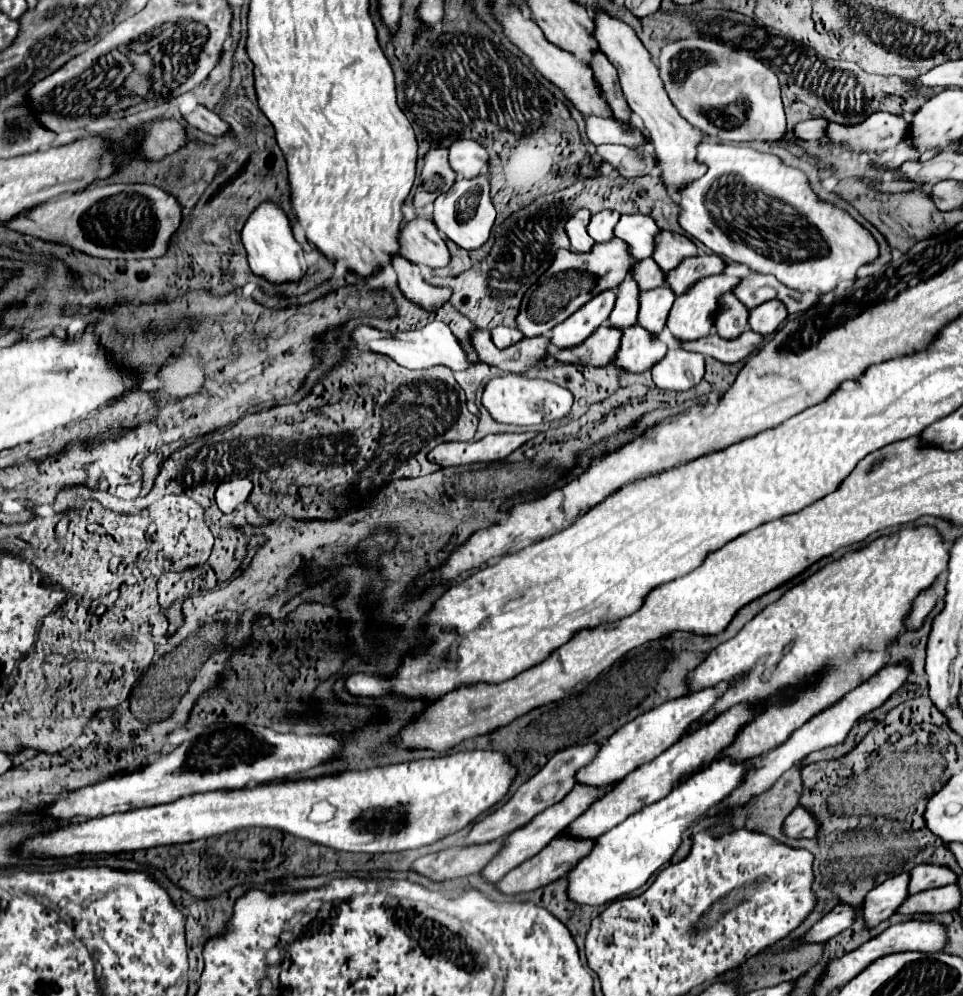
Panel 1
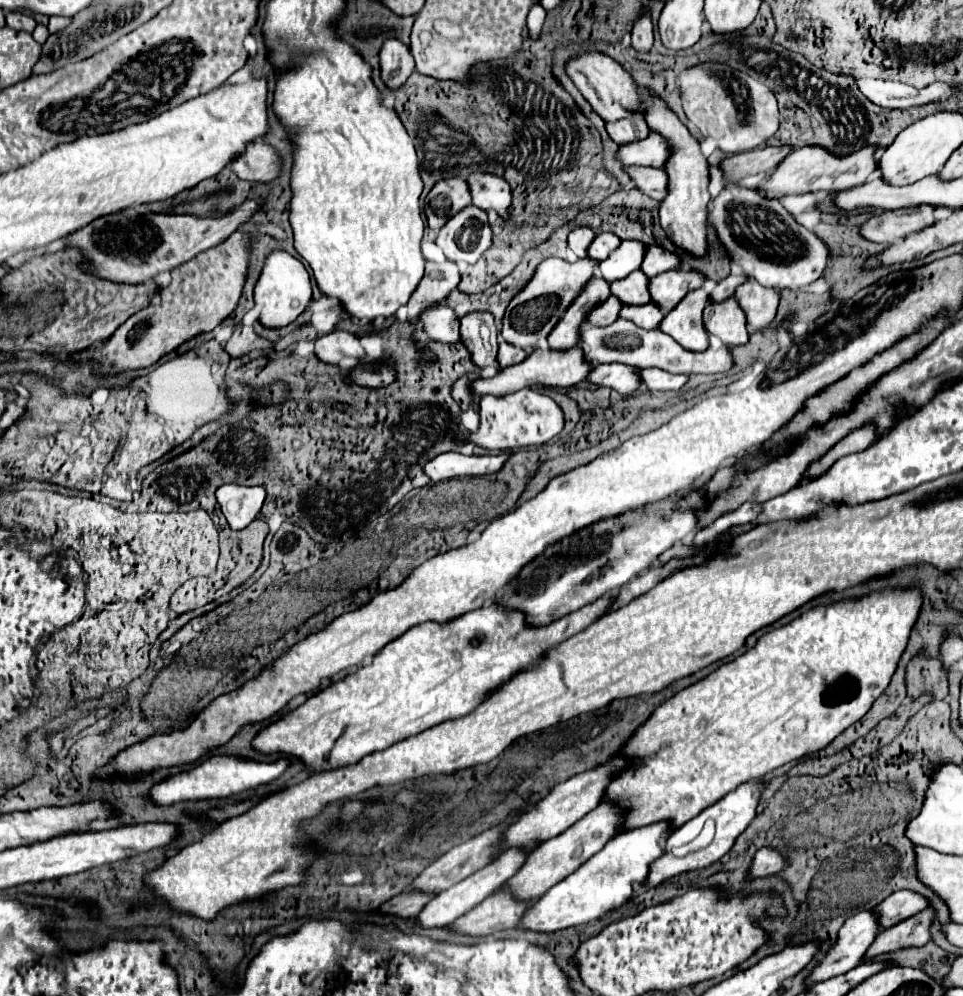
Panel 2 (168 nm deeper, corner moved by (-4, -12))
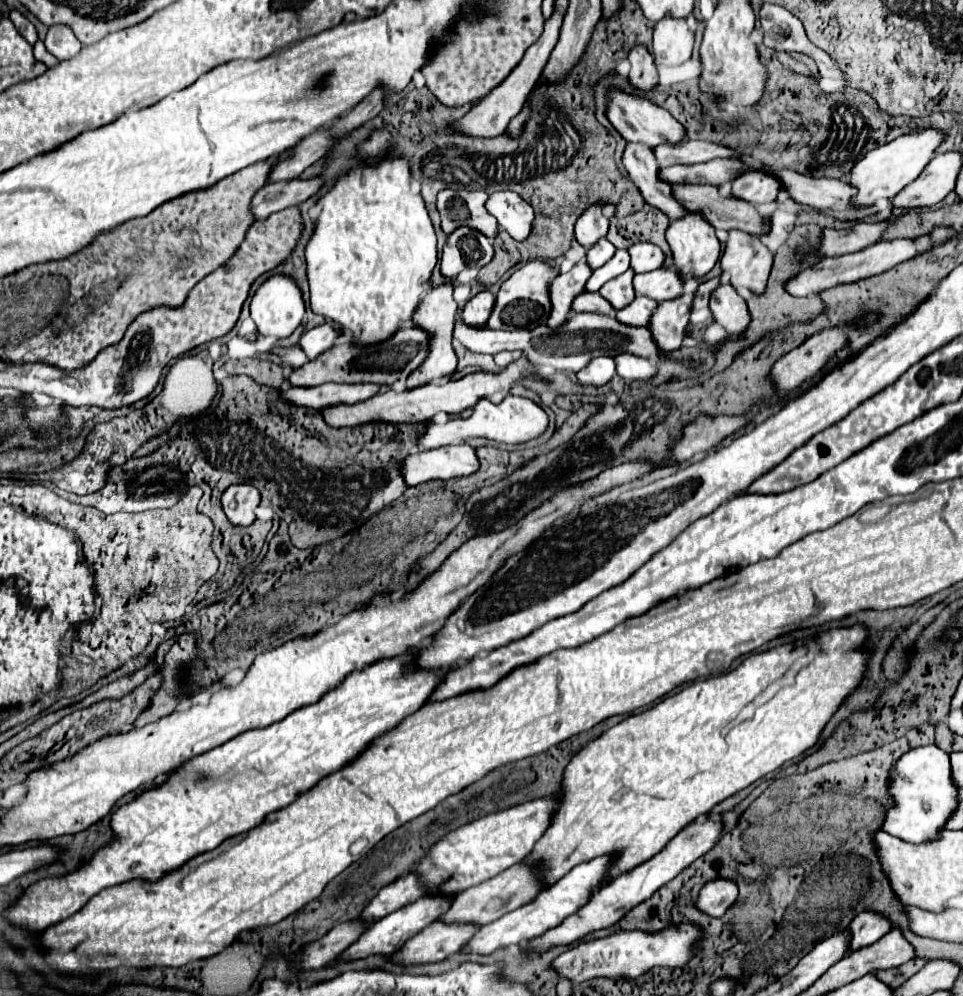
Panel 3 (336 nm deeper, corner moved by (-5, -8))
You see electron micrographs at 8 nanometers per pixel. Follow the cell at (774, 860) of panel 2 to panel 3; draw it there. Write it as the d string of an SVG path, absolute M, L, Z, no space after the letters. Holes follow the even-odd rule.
M719 878L719 880L709 882L701 890L701 894L697 898L697 906L705 914L721 918L737 902L737 896L739 896L737 882L735 880L727 880L727 878Z

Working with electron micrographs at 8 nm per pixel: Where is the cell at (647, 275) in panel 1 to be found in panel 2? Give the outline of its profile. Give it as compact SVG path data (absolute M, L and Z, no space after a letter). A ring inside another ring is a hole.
M636 270L628 274L622 280L616 280L610 284L610 292L622 302L622 304L632 304L632 306L642 306L650 302L648 294L648 278L644 272Z

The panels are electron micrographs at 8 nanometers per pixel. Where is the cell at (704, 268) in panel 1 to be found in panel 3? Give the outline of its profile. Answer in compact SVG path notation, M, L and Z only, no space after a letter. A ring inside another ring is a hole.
M659 268L645 274L635 274L633 278L635 292L641 296L647 296L655 302L673 300L683 294L683 280L681 276L671 268Z

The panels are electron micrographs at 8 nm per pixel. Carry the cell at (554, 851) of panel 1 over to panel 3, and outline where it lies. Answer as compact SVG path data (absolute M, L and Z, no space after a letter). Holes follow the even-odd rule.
M435 922L423 928L415 938L411 938L393 960L403 964L421 964L421 962L439 962L453 952L459 952L469 944L473 934L479 930L479 924L471 922Z

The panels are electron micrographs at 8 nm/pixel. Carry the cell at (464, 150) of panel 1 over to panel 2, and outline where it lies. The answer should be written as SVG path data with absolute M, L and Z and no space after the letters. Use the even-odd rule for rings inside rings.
M472 174L468 180L472 192L472 204L490 212L494 210L502 220L510 218L512 192L504 178L494 174Z

